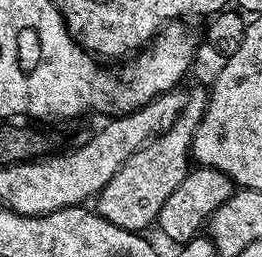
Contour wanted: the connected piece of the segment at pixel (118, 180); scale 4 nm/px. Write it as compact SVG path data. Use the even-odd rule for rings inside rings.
M204 88L191 92L185 98L185 106L175 119L175 123L165 133L146 143L135 155L115 171L115 175L106 183L95 198L95 210L99 216L109 220L117 227L140 234L148 225L156 222L163 203L175 192L175 187L183 183L183 179L191 168L193 152L193 136L203 119L207 93Z

